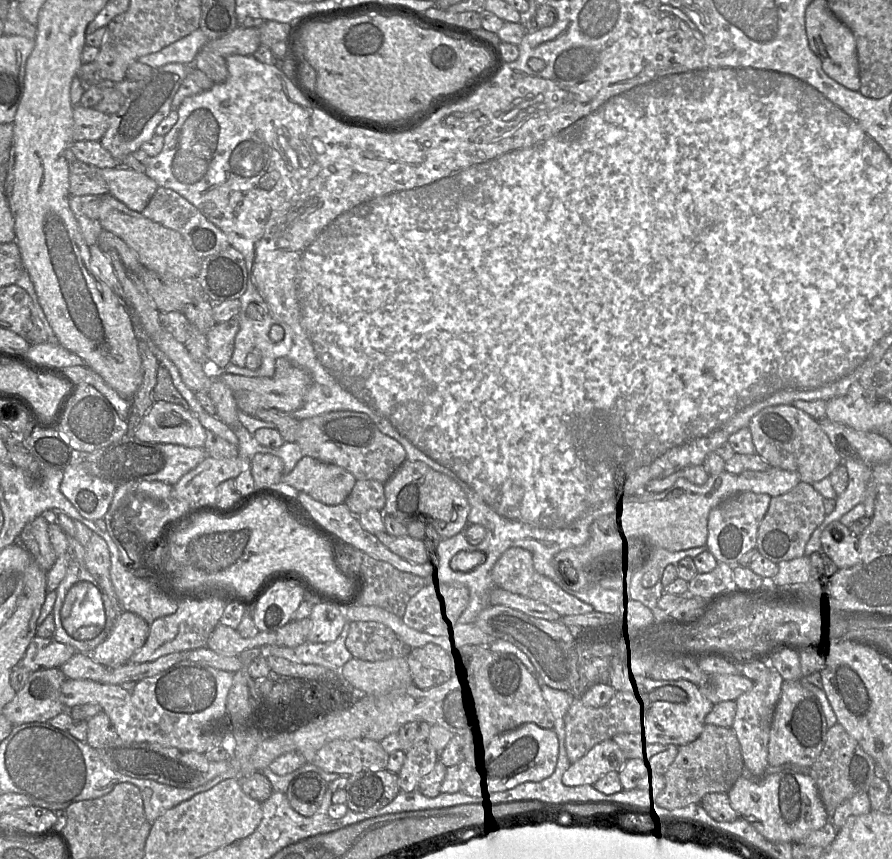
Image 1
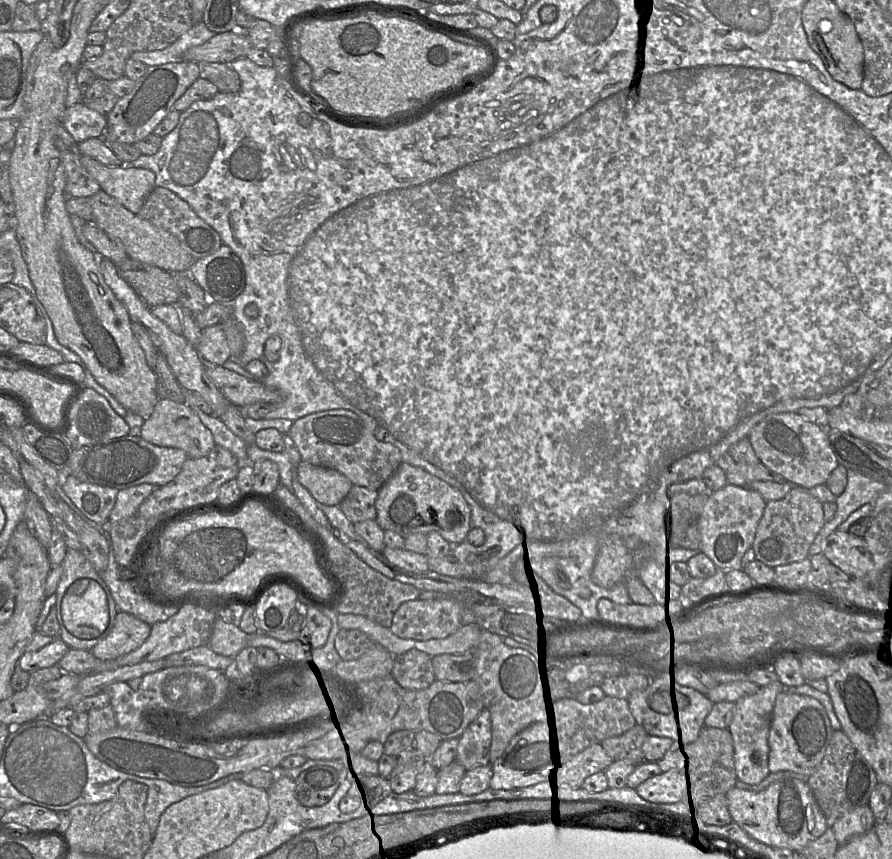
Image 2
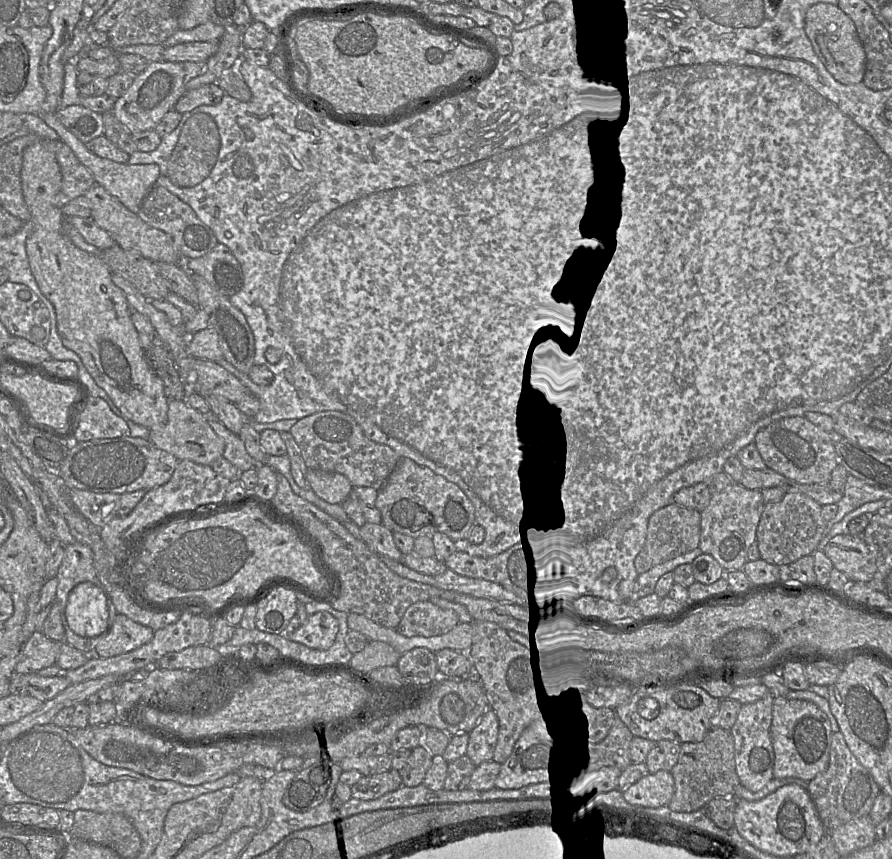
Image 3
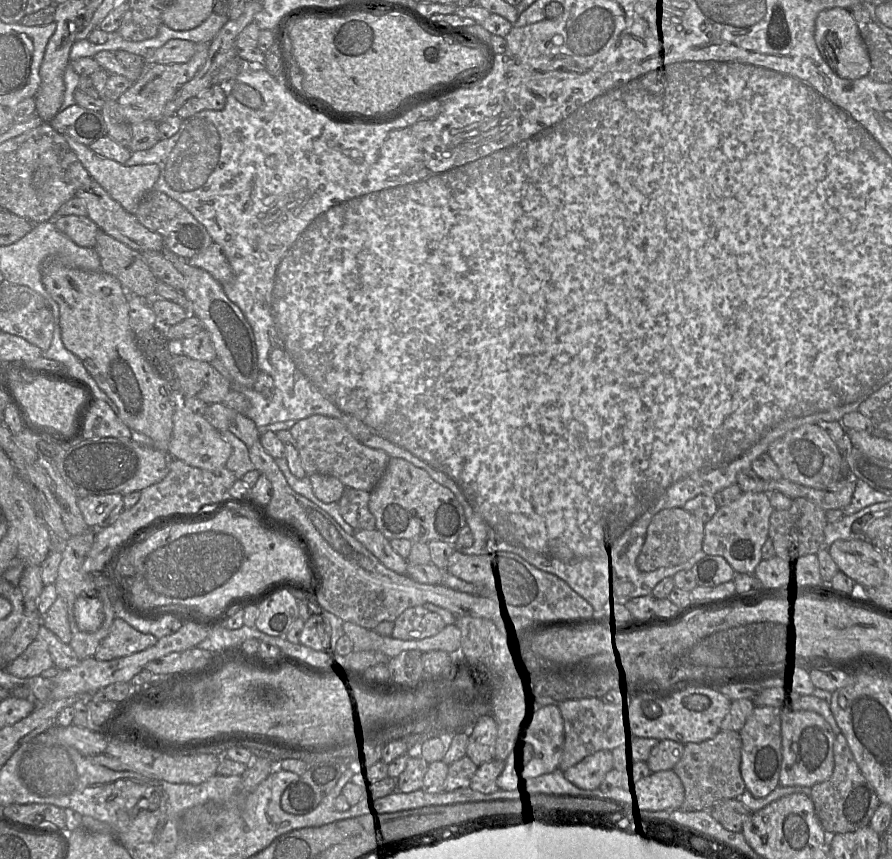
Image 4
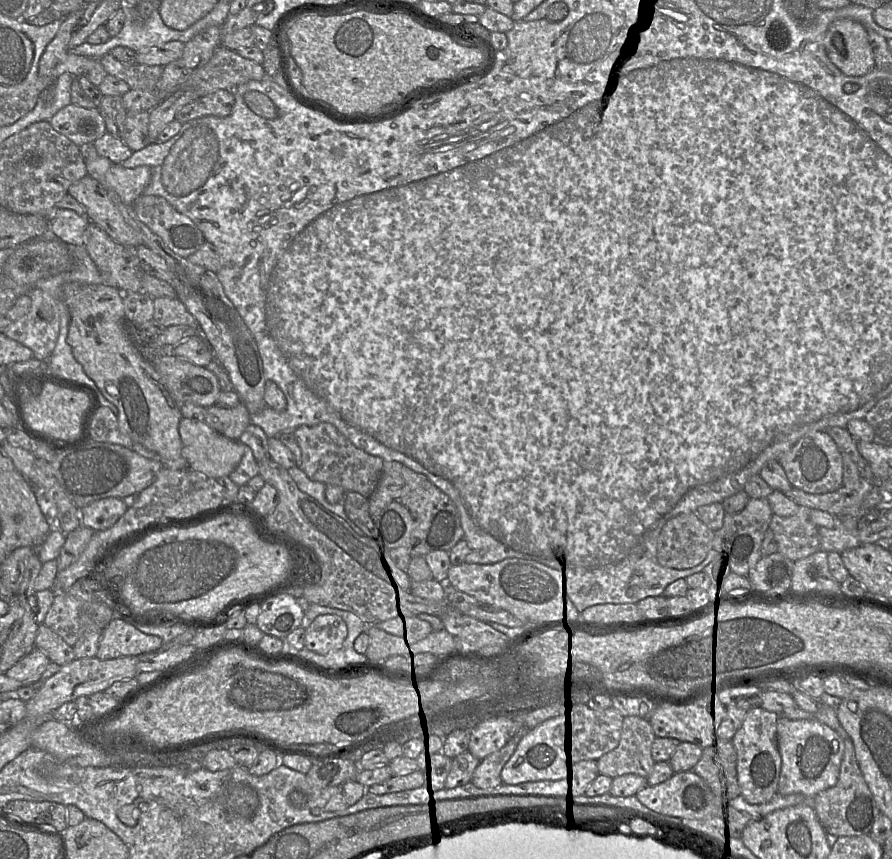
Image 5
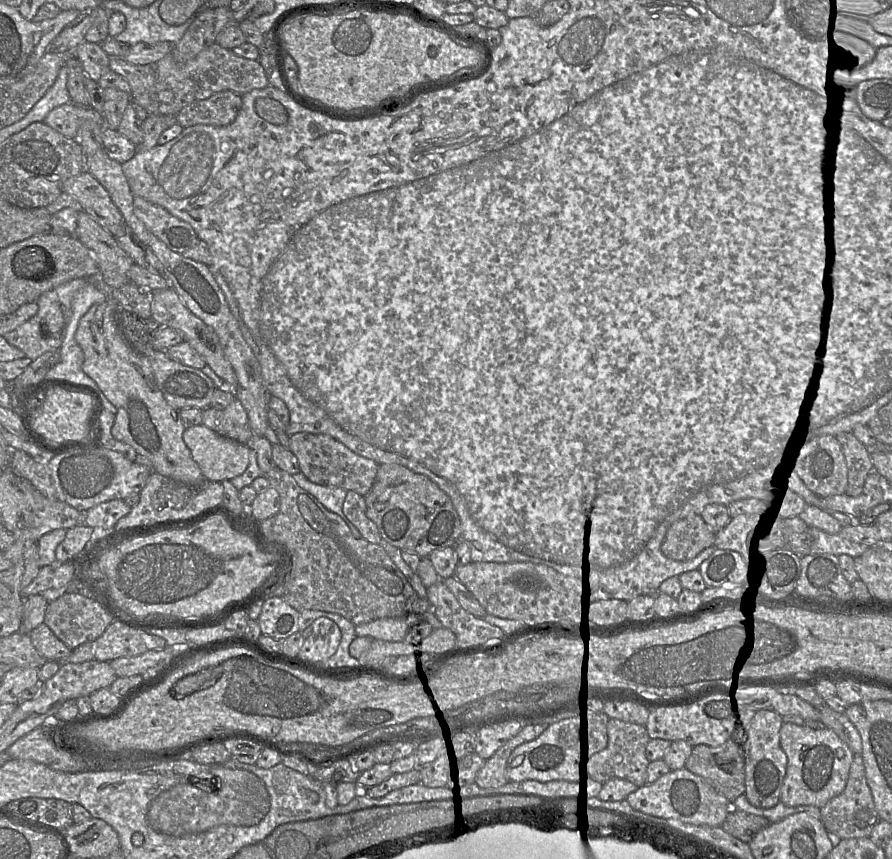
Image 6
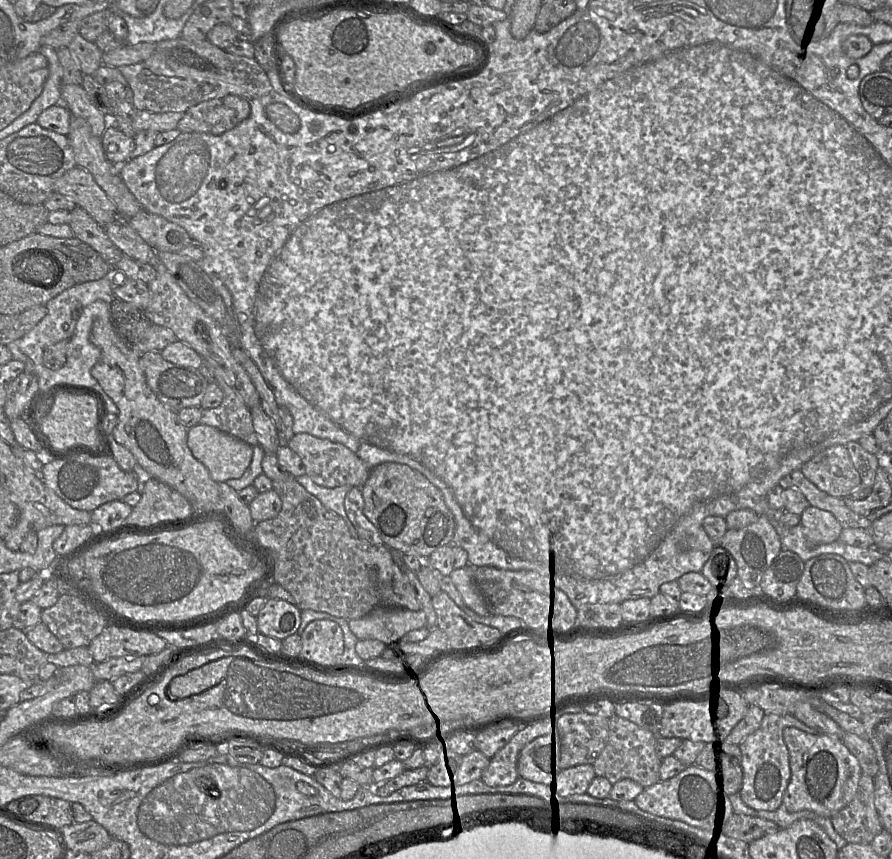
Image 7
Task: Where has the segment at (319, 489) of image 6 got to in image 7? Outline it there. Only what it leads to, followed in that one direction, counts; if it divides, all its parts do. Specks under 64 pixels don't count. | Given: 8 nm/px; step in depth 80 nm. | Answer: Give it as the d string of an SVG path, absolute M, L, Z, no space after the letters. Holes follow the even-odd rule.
M307 475L297 477L296 480L309 493L317 497L326 508L332 510L333 512L337 513L339 516L343 518L353 538L359 538L355 527L353 526L346 514L344 506L345 497L353 487L322 487L314 483Z

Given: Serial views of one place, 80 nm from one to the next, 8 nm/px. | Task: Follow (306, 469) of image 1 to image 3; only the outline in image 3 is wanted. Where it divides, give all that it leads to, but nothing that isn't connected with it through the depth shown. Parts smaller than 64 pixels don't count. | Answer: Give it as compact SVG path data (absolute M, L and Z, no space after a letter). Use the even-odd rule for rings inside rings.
M308 469L306 480L316 496L330 504L342 504L353 488L348 478L337 472Z

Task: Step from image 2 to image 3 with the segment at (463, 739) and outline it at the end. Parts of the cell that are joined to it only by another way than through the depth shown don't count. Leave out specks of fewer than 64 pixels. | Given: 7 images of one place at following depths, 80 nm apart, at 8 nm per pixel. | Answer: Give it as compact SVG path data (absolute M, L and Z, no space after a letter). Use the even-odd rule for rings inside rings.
M489 709L469 733L466 755L476 766L493 758L498 734L499 722L497 715Z

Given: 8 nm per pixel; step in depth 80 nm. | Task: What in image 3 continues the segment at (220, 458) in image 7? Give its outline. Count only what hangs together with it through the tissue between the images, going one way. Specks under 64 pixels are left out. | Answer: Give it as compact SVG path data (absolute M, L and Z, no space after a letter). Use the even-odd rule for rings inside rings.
M169 400L167 421L161 428L152 428L148 439L154 446L162 449L178 460L189 460L197 464L208 465L223 456L224 440L210 426L205 415L188 406L184 401Z

